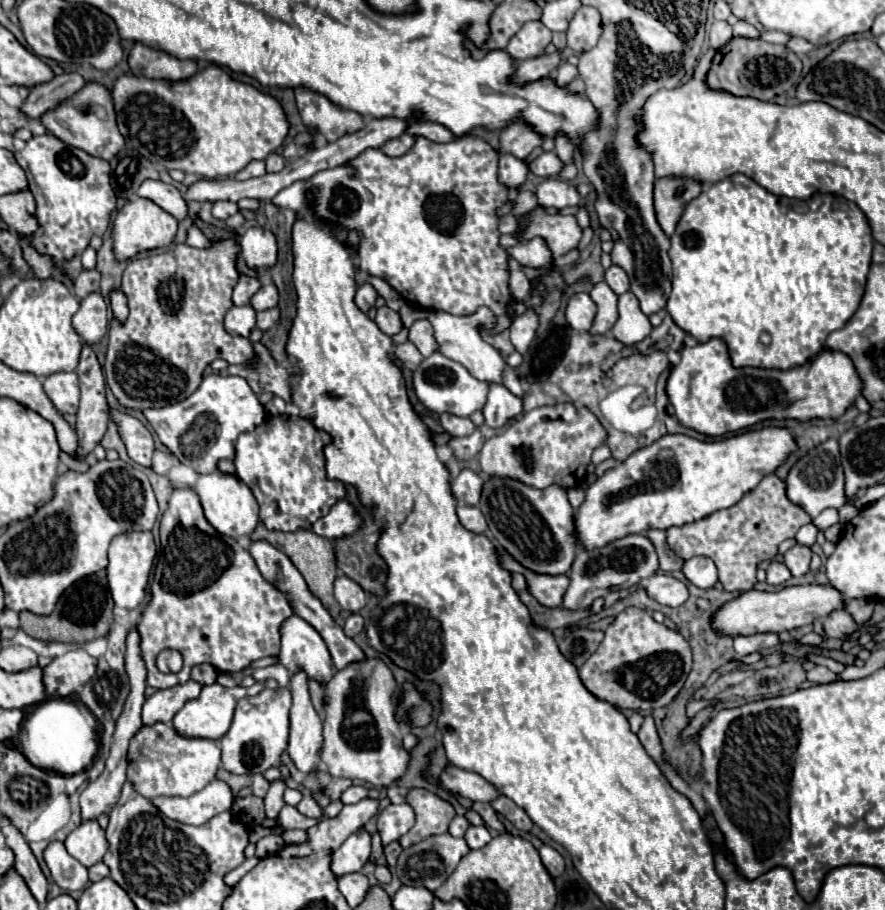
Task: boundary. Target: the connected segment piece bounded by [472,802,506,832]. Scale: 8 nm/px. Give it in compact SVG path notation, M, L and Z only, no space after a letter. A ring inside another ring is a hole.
M474 802L472 808L474 808L474 811L480 814L482 820L484 820L484 824L486 824L488 828L494 828L494 830L498 830L498 832L506 832L504 824L498 820L496 812L489 803Z

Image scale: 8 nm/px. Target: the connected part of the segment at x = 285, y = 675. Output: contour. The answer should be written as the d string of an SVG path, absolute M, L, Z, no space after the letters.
M278 662L278 664L272 664L272 666L266 666L266 668L260 668L254 672L254 678L258 682L262 680L268 680L268 678L274 678L280 686L288 686L288 680L290 680L290 672Z

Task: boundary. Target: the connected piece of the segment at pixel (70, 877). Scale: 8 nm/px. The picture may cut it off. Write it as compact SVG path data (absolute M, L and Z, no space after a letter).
M52 842L44 852L44 860L50 868L52 880L62 890L82 890L88 884L88 870L66 852L62 842Z

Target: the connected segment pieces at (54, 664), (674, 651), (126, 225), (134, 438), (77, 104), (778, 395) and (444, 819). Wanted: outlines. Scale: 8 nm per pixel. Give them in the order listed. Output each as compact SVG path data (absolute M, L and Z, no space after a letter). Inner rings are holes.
M70 650L56 656L48 666L42 668L42 684L46 696L70 696L96 672L96 658L86 650Z
M642 608L622 610L606 628L598 650L578 670L584 686L616 708L654 710L670 704L692 668L692 650L680 632L658 624Z
M136 198L124 204L124 208L118 212L114 220L114 252L118 260L126 260L136 256L136 252L154 250L154 248L166 248L172 244L178 230L178 220L162 210L158 204L154 204L148 198Z
M108 408L108 418L118 426L120 438L128 450L128 456L142 464L142 466L150 466L150 456L154 452L154 440L152 434L148 432L148 428L134 416L130 416L128 412L116 410L116 408Z
M88 82L70 100L66 100L60 106L56 106L54 110L46 112L40 120L42 120L44 128L48 132L52 132L54 136L58 136L62 142L66 142L74 148L80 148L80 150L88 152L90 156L96 156L102 160L112 160L124 148L124 138L116 126L116 120L112 124L112 114L116 114L116 112L112 106L110 92L96 82Z
M712 338L694 348L682 348L680 356L682 356L682 362L670 372L666 392L676 410L678 422L706 436L722 436L726 432L736 432L770 418L774 420L792 418L800 422L808 422L812 418L840 418L848 410L848 406L852 406L854 400L862 394L862 380L850 356L828 348L816 354L814 358L810 358L804 366L794 366L790 370L734 368L728 356L728 348L720 338Z
M412 788L406 794L406 802L416 812L416 824L408 830L406 836L400 838L402 848L408 848L416 842L422 842L428 836L444 834L448 830L450 820L456 816L450 802L442 800L440 796L436 796L430 790L424 790L424 788Z

